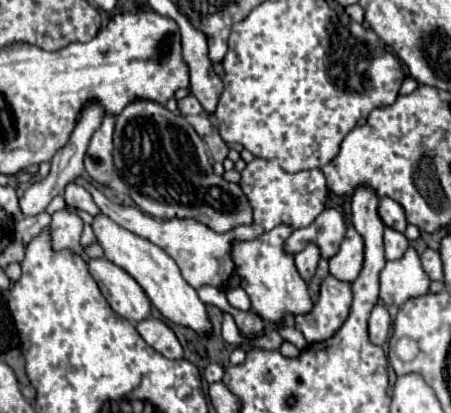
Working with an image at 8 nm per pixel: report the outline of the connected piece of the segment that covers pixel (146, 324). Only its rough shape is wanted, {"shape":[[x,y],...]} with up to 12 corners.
{"shape":[[142,320],[136,330],[162,356],[182,358],[176,334],[162,320]]}

